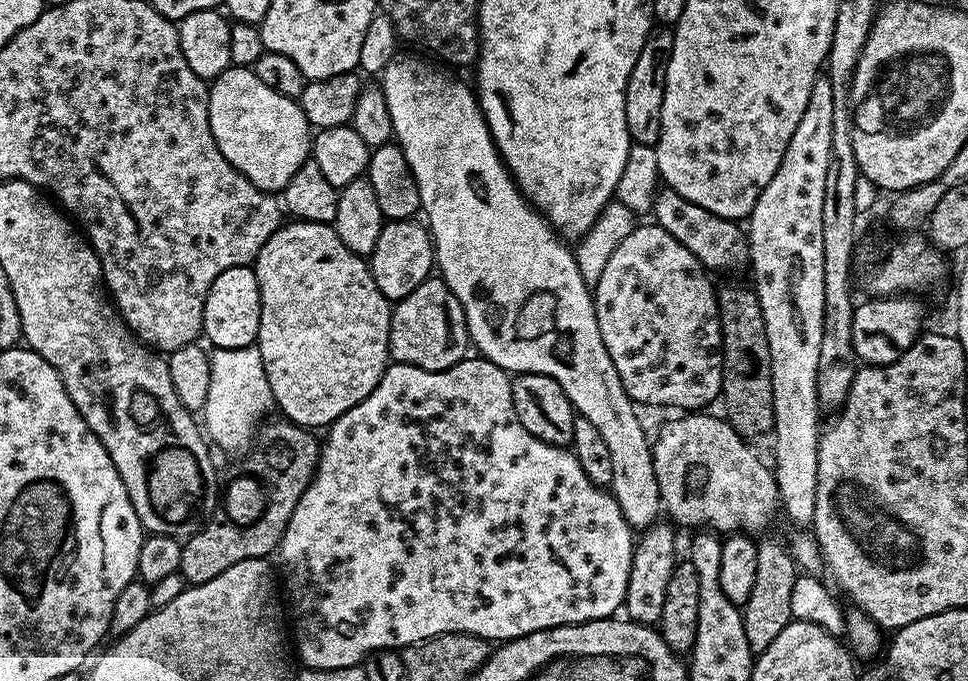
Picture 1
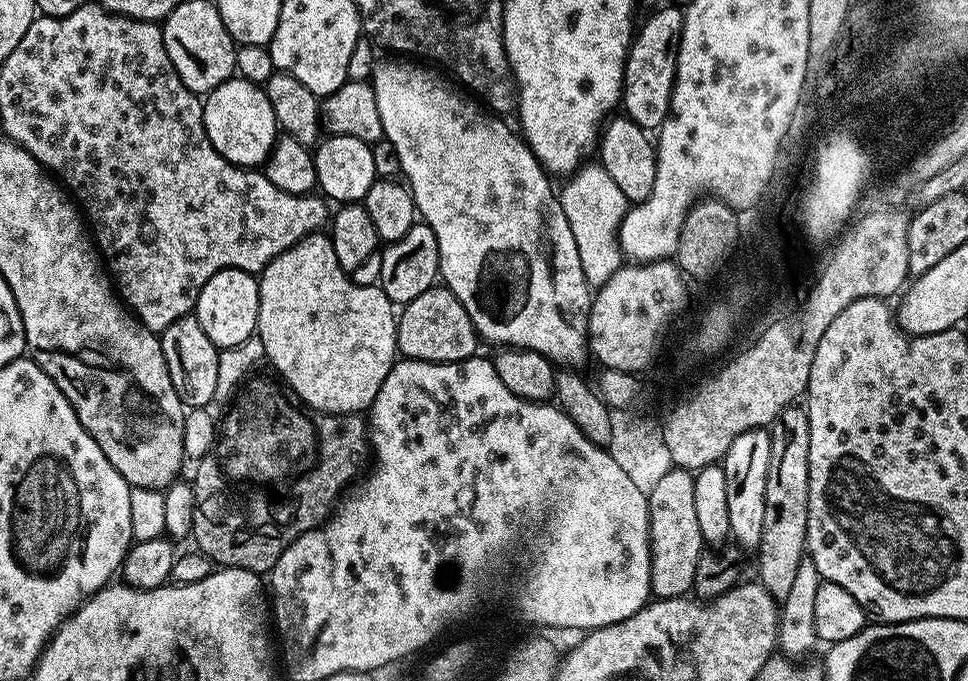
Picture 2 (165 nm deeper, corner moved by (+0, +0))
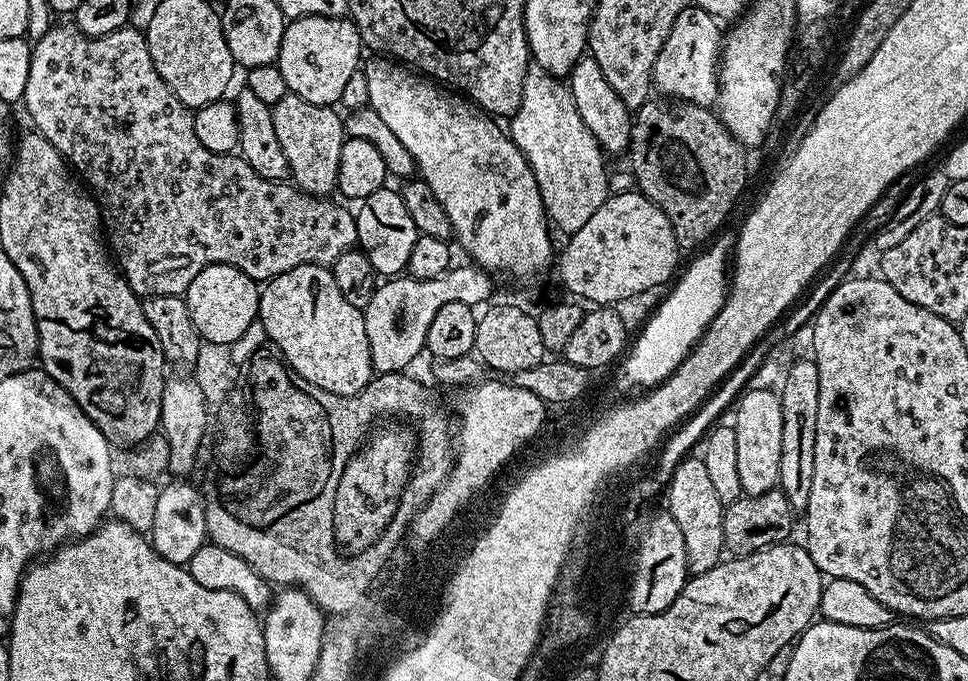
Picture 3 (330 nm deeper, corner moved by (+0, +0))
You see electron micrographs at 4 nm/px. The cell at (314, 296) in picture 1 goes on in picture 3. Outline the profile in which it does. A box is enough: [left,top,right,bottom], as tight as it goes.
[258,264,373,396]

